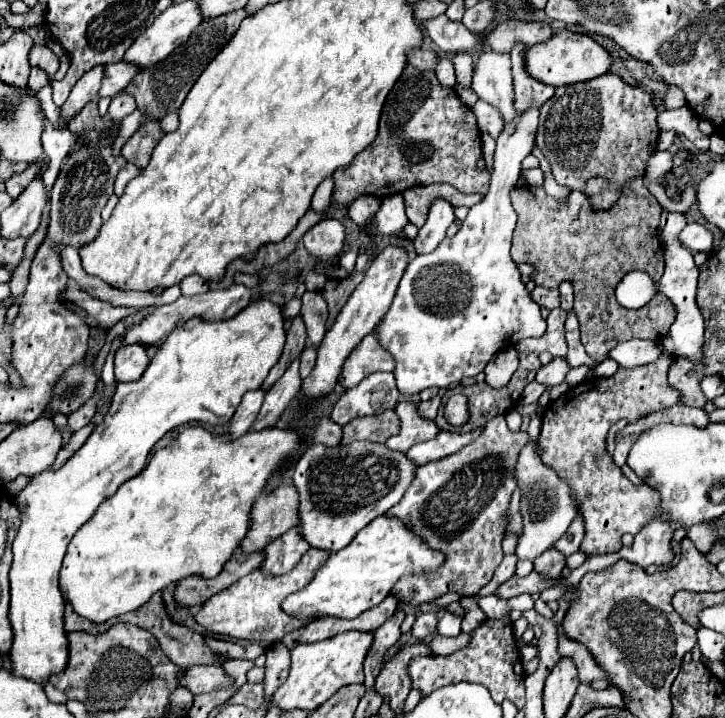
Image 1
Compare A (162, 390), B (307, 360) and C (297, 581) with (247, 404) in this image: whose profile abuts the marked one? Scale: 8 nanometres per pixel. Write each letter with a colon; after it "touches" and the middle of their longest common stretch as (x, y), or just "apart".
A: touches (240, 403)
B: apart
C: apart

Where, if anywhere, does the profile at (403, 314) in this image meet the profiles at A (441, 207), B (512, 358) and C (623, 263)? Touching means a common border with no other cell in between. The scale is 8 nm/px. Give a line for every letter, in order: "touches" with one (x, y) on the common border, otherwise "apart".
A: touches (434, 249)
B: touches (496, 353)
C: touches (515, 226)

